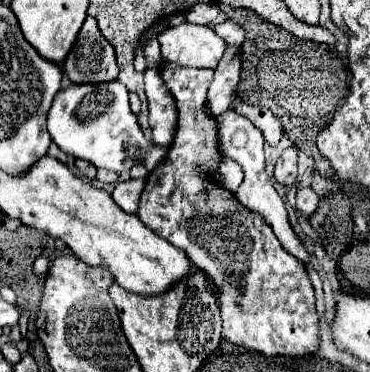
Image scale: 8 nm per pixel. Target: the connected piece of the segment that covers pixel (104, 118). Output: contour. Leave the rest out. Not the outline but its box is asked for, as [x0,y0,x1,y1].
[47,81,157,173]

